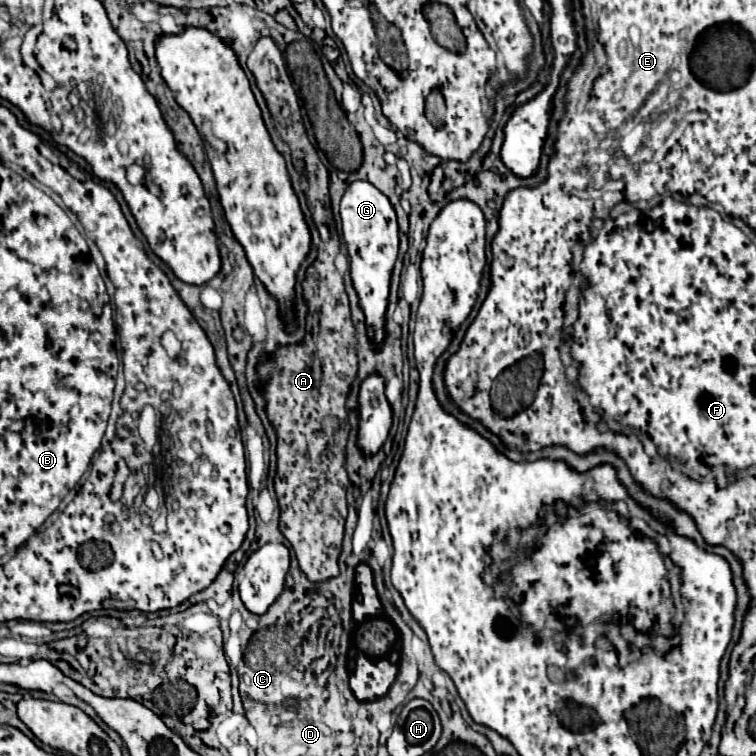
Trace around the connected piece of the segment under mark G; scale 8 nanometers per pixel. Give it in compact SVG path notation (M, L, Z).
M354 181L340 201L340 217L342 237L348 245L352 283L360 297L360 307L366 315L368 333L376 343L380 343L384 339L384 311L388 305L390 273L398 255L396 213L388 197L384 197L374 185L368 181Z

